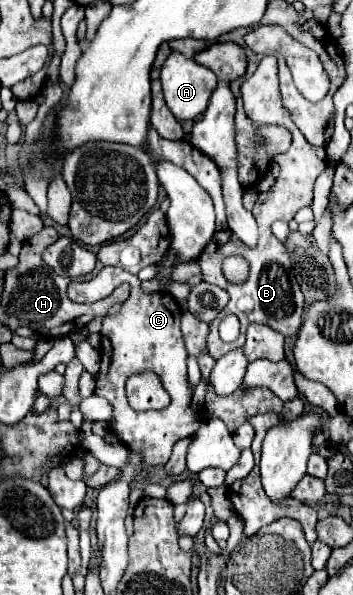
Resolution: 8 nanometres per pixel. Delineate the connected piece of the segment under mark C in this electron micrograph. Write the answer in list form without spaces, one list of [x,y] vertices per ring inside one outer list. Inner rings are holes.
[[[140,286],[132,288],[130,298],[122,304],[116,316],[106,316],[102,324],[100,342],[100,372],[96,376],[94,394],[106,398],[114,406],[114,418],[110,430],[132,450],[142,450],[146,466],[165,465],[172,454],[174,442],[184,436],[192,436],[200,428],[200,414],[192,408],[192,388],[186,376],[186,348],[180,332],[182,310],[170,294],[156,292],[146,294]],[[144,370],[154,370],[164,388],[168,390],[172,402],[164,410],[136,412],[128,406],[124,384],[128,376]]]

